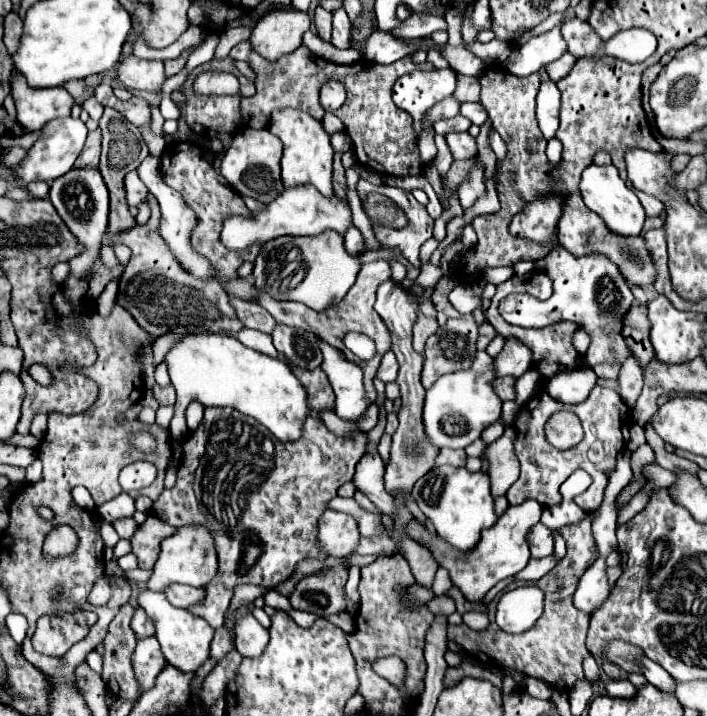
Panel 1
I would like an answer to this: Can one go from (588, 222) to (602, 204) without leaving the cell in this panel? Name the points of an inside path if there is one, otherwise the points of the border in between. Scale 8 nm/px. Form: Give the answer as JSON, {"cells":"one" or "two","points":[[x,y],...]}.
{"cells":"two","points":[[579,190],[581,191],[584,203],[606,222],[607,228],[610,228],[611,232],[617,233],[619,236],[638,236],[643,233]]}

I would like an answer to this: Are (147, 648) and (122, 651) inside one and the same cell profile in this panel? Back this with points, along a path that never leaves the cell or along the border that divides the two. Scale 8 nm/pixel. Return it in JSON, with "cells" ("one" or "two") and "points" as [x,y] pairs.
{"cells":"two","points":[[137,640],[137,645],[134,649],[134,654],[132,655],[132,667],[139,687],[138,696]]}

